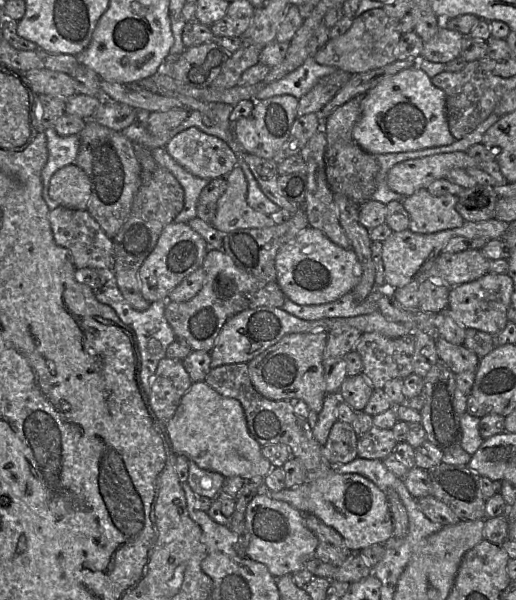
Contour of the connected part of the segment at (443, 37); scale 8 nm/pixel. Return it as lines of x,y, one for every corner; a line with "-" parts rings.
444,26
439,28
432,39
425,42
421,57
435,63
446,64
461,57
464,36

